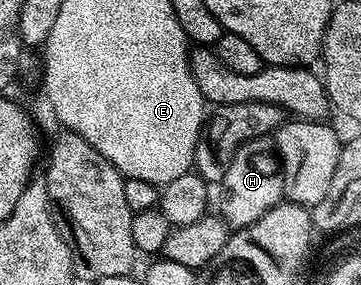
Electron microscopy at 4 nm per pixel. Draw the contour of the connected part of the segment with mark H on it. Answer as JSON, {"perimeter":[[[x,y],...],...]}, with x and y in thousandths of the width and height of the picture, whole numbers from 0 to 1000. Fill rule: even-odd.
{"perimeter":[[[756,484],[693,488],[643,551],[626,582],[626,614],[609,639],[615,660],[615,730],[609,751],[640,800],[684,796],[698,775],[720,775],[742,733],[784,709],[787,635],[776,611],[776,572],[765,554],[765,502]]]}

